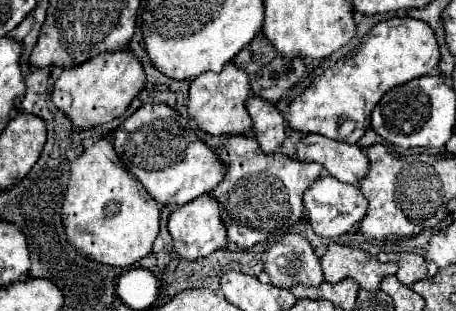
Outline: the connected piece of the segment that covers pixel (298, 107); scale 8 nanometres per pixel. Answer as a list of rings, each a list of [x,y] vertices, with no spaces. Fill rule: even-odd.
[[[390,18],[384,20],[380,24],[376,24],[362,40],[360,40],[360,48],[348,56],[342,58],[334,68],[328,68],[324,74],[316,76],[316,80],[298,96],[292,100],[292,104],[288,106],[288,114],[286,114],[286,122],[292,130],[302,132],[302,134],[322,134],[326,138],[332,140],[342,140],[348,144],[356,144],[364,132],[370,126],[370,112],[372,108],[378,104],[378,100],[392,88],[402,86],[414,78],[426,76],[426,74],[436,74],[438,70],[438,60],[440,60],[440,50],[438,50],[438,42],[434,36],[434,30],[422,22],[422,20],[414,20],[414,18]],[[352,120],[354,122],[354,130],[346,136],[340,134],[340,126]]]

